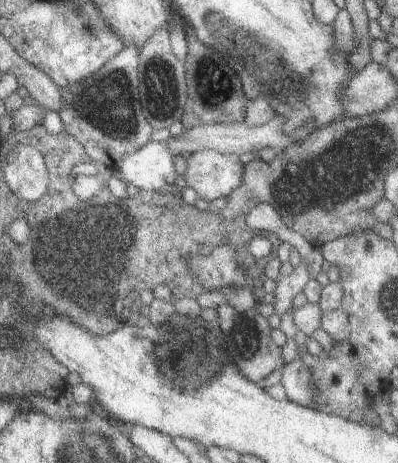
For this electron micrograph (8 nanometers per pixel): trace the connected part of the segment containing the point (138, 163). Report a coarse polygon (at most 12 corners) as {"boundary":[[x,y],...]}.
{"boundary":[[166,142],[148,143],[114,171],[138,189],[165,192],[178,174]]}

